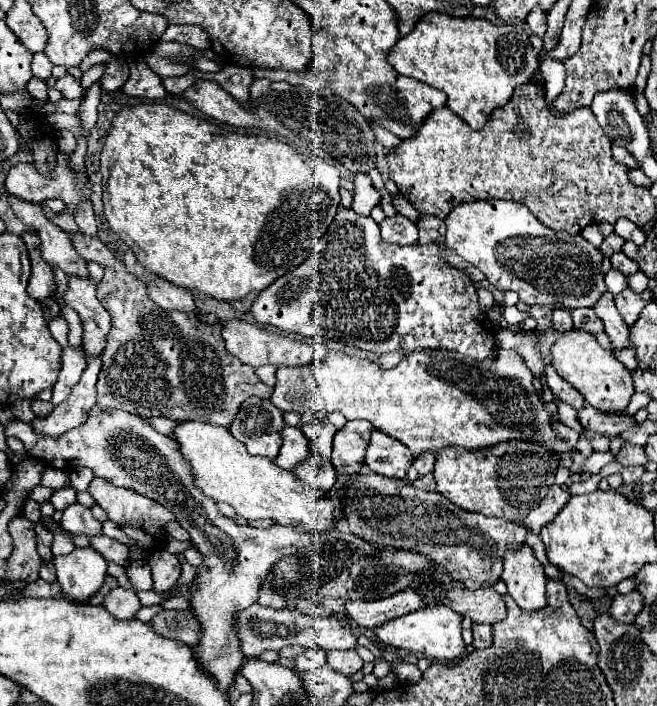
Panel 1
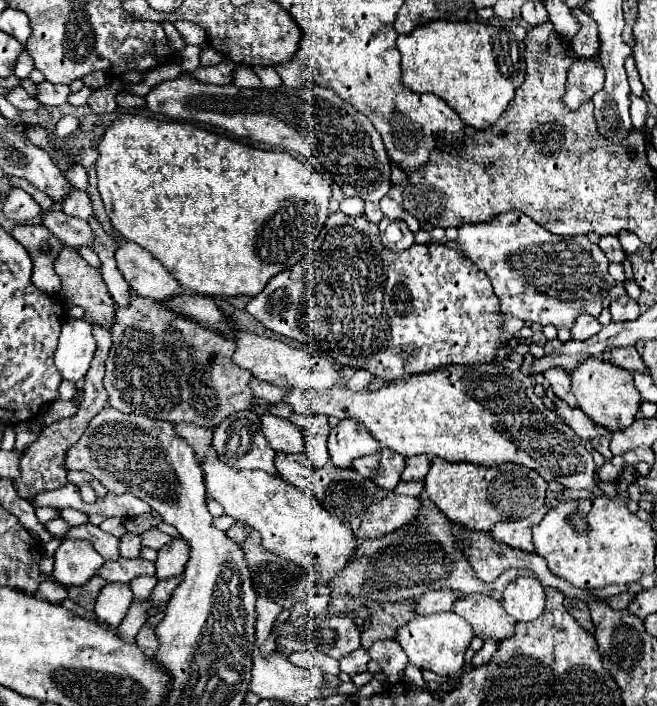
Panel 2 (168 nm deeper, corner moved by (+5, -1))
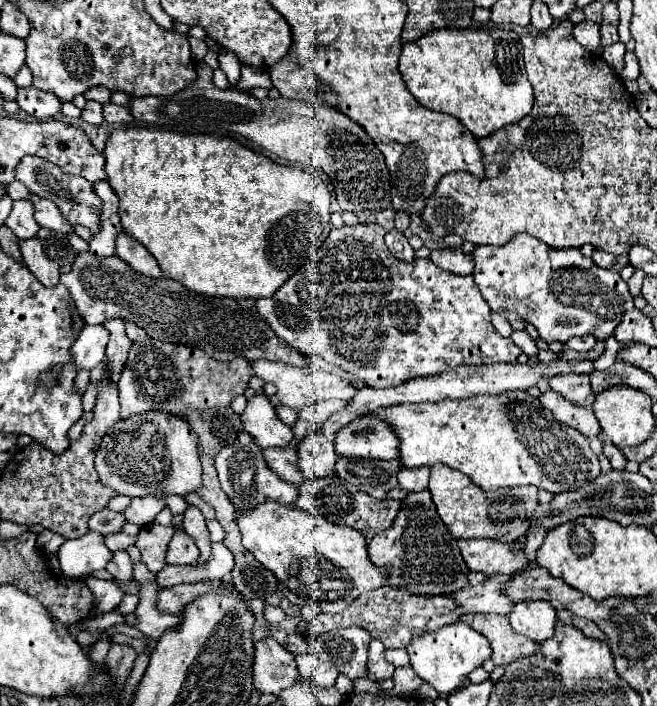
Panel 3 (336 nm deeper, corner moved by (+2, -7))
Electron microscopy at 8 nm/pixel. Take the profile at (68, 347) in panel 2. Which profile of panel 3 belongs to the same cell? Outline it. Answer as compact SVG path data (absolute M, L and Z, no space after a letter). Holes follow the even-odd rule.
M85 325L75 343L71 345L71 365L75 371L91 371L105 361L107 331L101 325Z

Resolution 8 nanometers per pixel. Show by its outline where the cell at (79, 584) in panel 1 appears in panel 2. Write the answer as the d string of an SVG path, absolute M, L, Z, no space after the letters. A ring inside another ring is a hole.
M62 539L54 553L54 579L62 585L84 585L104 565L100 553L86 539Z

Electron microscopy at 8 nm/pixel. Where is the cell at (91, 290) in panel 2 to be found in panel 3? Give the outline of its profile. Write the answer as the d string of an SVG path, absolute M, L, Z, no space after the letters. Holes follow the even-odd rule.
M109 319L107 323L103 323L103 327L107 327L109 331L109 343L107 343L107 363L111 367L113 373L113 381L119 379L119 373L123 369L123 363L127 359L127 351L131 341L127 339L125 333L125 323L121 319Z

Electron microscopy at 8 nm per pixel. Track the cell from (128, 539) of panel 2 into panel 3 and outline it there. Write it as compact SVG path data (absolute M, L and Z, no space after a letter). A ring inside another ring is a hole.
M143 561L133 563L133 571L135 571L135 579L143 581L143 589L139 595L139 607L137 607L137 629L141 633L145 633L145 637L149 637L151 641L157 641L163 631L175 627L179 623L179 615L169 615L163 611L155 609L155 601L157 601L157 591L159 587L153 583L153 573L145 567Z

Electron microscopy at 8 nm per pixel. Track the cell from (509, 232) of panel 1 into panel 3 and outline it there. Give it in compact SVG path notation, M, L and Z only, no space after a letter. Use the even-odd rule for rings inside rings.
M515 235L501 247L475 247L475 283L493 313L517 313L531 323L547 343L565 343L575 335L607 339L623 313L633 307L633 297L619 273L601 269L579 249L559 251L531 235Z

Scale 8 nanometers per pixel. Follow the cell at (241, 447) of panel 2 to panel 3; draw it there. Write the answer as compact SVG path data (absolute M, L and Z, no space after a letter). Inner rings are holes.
M239 431L235 443L219 451L219 455L215 457L215 469L221 481L221 489L227 493L227 497L237 509L245 509L245 507L263 503L265 499L275 499L279 503L291 505L299 495L297 485L279 479L279 475L275 475L267 467L267 461L263 459L263 449L255 443L255 439L251 439L251 435L247 435L247 431Z

